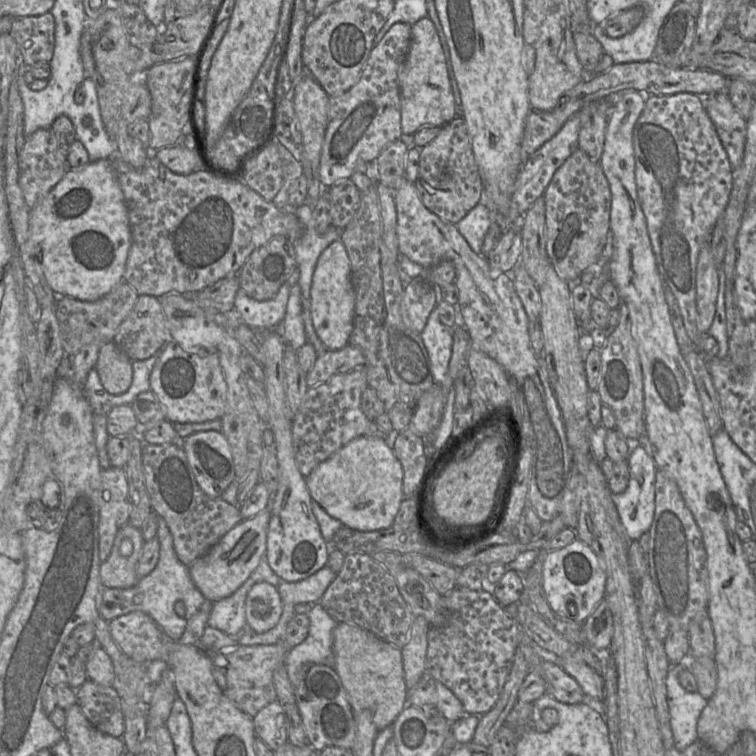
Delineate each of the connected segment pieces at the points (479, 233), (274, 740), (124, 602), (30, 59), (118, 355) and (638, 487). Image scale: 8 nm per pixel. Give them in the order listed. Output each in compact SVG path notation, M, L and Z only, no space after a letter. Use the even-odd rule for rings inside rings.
M479 202L455 226L471 249L480 254L490 224L490 210L485 204Z
M279 701L269 703L253 717L254 730L272 751L288 742L287 716Z
M159 515L157 519L160 554L154 570L149 575L140 578L133 587L102 588L97 596L96 607L101 617L106 621L130 612L142 611L153 618L168 638L178 641L184 633L188 621L201 608L206 599L193 583L189 567L178 559L173 546L173 537L166 521ZM177 601L183 601L185 604L186 613L183 617L179 617L174 610Z
M51 12L16 18L10 30L19 50L19 61L27 66L48 62L54 51L55 21Z
M114 342L101 345L95 369L103 387L110 394L123 394L131 386L132 361Z
M640 446L630 452L627 462L630 476L628 486L624 492L612 494L612 500L627 537L630 540L639 540L643 534L649 531L654 517L657 467L652 456Z

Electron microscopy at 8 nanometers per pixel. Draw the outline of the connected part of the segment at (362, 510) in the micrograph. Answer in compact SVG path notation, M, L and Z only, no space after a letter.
M359 436L320 462L305 477L311 498L331 517L360 531L392 526L403 499L403 469L383 437Z

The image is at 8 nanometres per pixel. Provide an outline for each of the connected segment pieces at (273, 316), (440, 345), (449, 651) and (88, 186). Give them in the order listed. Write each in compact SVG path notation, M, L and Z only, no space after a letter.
M282 284L276 295L272 299L266 301L252 299L240 288L235 295L234 310L238 313L242 322L250 328L258 332L268 332L275 330L275 328L279 328L278 332L281 334L281 323L286 312L290 287L291 286L288 284Z
M435 307L429 314L420 337L430 359L430 373L435 383L445 379L452 349L452 327L443 325Z
M455 588L443 597L444 622L442 625L430 625L427 634L426 672L458 697L466 715L482 716L494 707L500 697L521 640L521 627L490 591Z
M110 159L90 161L79 169L68 169L63 178L29 211L29 241L31 255L39 263L49 287L57 296L70 296L81 301L95 301L117 286L123 280L128 251L131 244L131 230L124 195L118 183Z

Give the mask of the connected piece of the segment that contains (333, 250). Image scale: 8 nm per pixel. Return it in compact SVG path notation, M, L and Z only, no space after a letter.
M340 240L331 242L319 255L310 288L310 313L314 330L326 349L349 344L353 329L355 294L350 280L350 262Z

